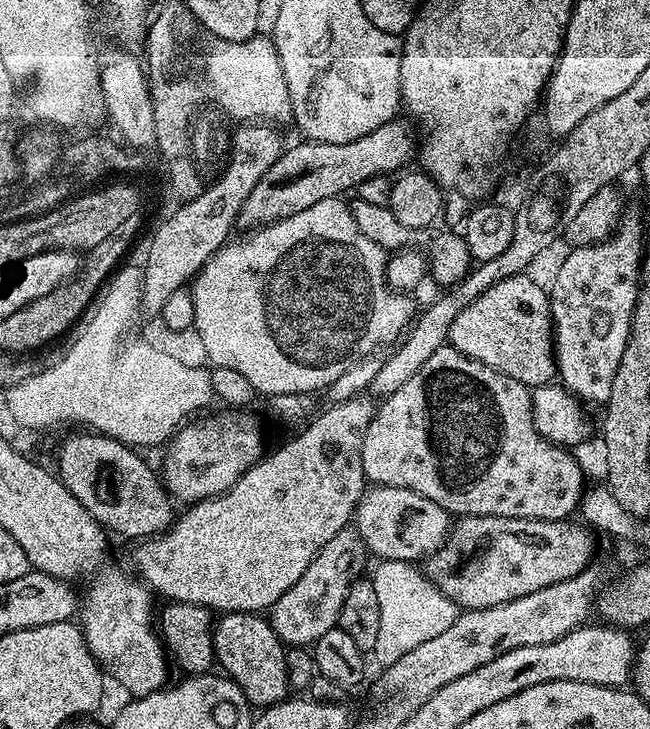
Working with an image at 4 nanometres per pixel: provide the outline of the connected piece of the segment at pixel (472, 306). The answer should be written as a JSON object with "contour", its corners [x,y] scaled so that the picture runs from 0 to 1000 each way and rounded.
{"contour":[[[809,377],[778,381],[777,385],[754,392],[754,398],[748,398],[735,409],[729,409],[729,414],[723,414],[698,436],[689,465],[694,476],[702,477],[711,486],[803,524],[815,535],[835,527],[851,525],[852,517],[857,514],[846,406],[835,395],[822,392]]]}

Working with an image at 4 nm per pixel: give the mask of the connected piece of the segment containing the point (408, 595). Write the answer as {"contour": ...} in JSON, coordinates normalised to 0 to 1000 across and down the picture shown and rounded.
{"contour":[[[585,768],[580,779],[569,786],[575,815],[582,815],[582,881],[575,881],[571,898],[585,914],[612,908],[618,897],[637,892],[637,886],[682,870],[691,859],[698,859],[705,844],[705,830],[638,772],[626,768]]]}

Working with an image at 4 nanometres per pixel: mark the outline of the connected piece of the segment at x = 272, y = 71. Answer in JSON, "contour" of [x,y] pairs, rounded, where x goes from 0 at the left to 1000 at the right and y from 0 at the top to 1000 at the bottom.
{"contour":[[[395,47],[372,55],[332,55],[318,62],[318,69],[326,74],[325,82],[320,82],[322,103],[345,143],[357,154],[371,159],[406,155],[409,159],[438,160],[448,166],[446,129],[440,123],[425,66],[411,48]]]}

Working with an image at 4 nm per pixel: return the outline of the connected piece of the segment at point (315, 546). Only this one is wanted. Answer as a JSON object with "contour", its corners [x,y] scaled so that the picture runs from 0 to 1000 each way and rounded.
{"contour":[[[549,540],[505,558],[511,560],[502,561],[494,571],[482,569],[451,604],[440,605],[420,620],[417,616],[397,635],[385,639],[354,672],[340,680],[325,680],[322,686],[291,690],[285,695],[289,698],[266,712],[257,730],[238,738],[217,739],[203,763],[202,778],[208,789],[242,819],[254,818],[251,822],[258,826],[303,829],[332,842],[400,842],[417,835],[418,829],[465,793],[495,749],[502,749],[520,727],[537,723],[548,705],[548,693],[563,674],[557,606],[580,556],[571,542]]]}

